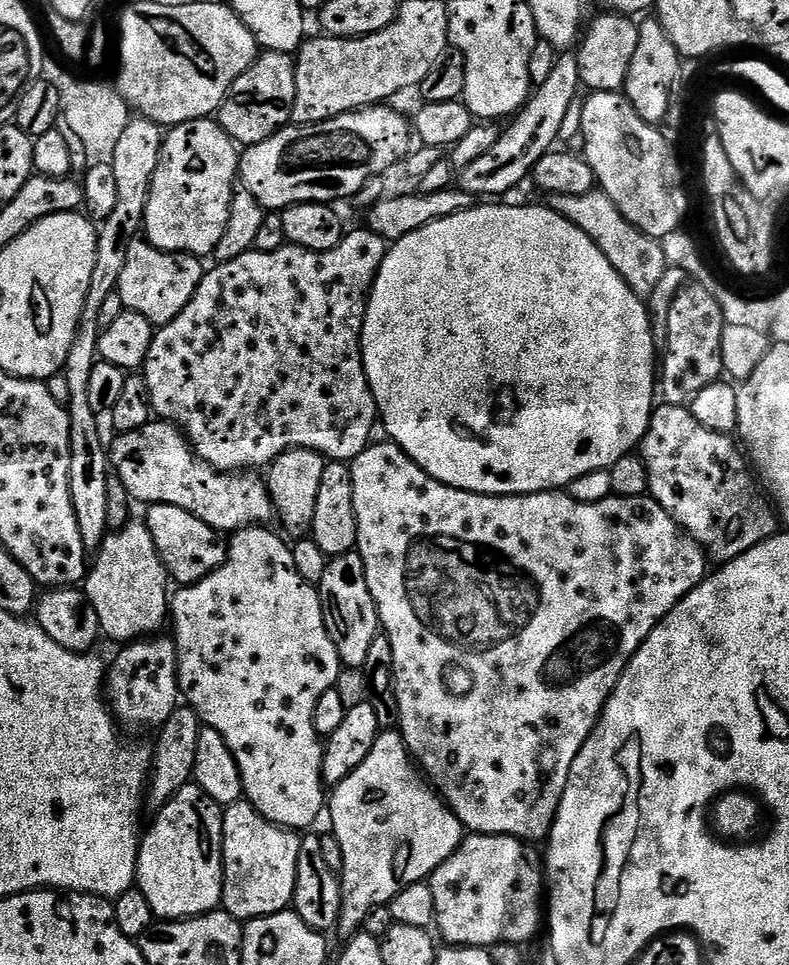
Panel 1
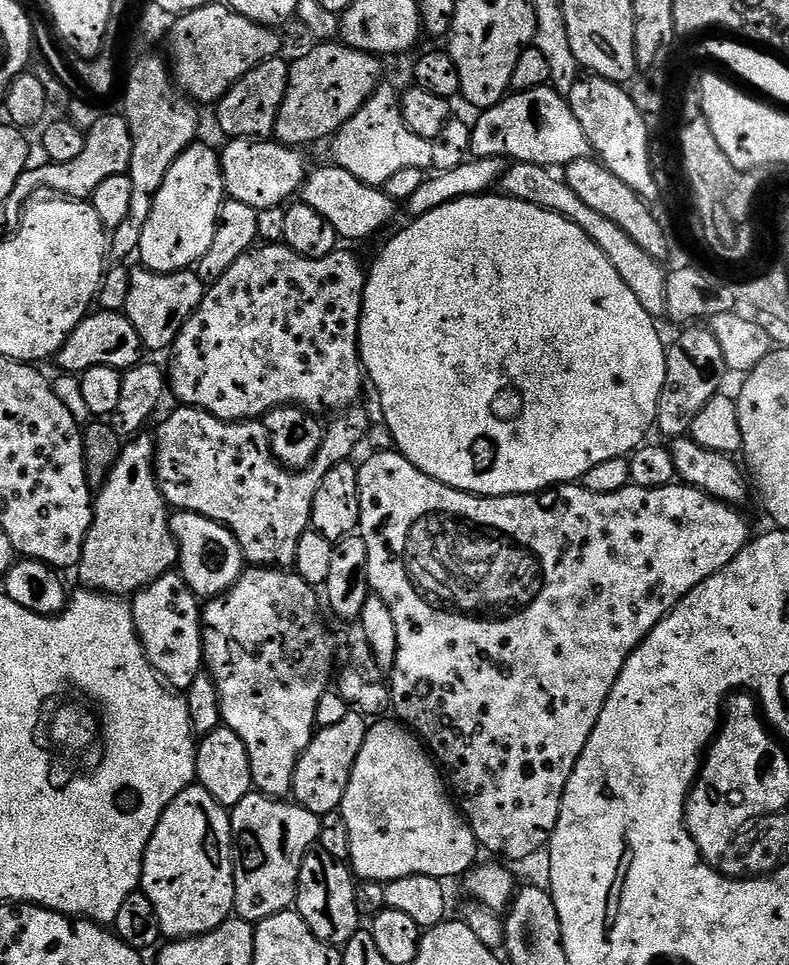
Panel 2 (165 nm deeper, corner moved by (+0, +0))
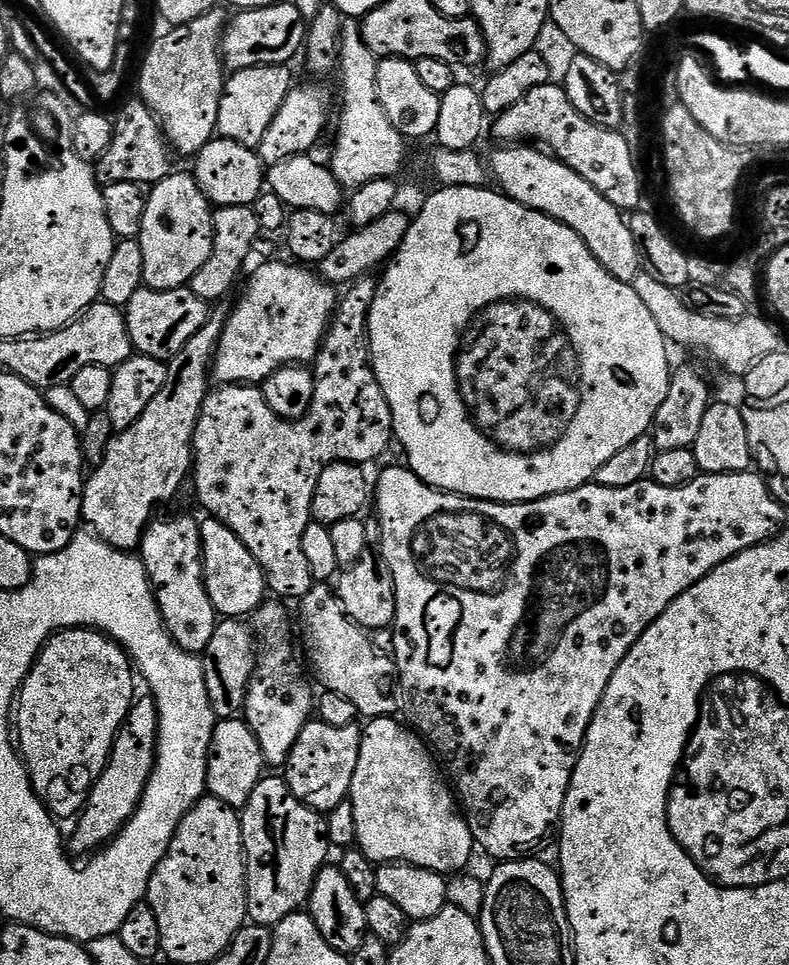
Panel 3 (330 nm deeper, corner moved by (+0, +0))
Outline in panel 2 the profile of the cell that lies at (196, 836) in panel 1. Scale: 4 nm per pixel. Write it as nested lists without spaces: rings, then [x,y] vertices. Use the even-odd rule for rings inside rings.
[[[193,786],[182,790],[166,806],[150,842],[146,846],[140,888],[154,902],[158,922],[162,926],[162,937],[169,941],[187,940],[189,936],[201,936],[213,932],[225,924],[236,907],[236,883],[232,865],[232,818],[229,809],[211,796],[206,789]]]

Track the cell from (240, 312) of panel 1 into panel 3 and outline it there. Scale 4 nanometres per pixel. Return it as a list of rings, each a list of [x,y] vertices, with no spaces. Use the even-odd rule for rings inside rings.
[[[272,260],[264,264],[248,280],[236,309],[227,313],[224,329],[216,347],[216,354],[210,369],[217,385],[254,384],[263,385],[274,370],[285,368],[287,364],[311,365],[320,354],[320,345],[328,335],[328,325],[336,312],[338,292],[323,276],[311,267],[301,266],[296,262],[283,264],[280,260]]]

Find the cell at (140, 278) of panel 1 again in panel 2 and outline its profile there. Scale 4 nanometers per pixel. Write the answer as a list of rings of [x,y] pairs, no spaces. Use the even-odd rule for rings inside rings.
[[[143,266],[131,269],[130,298],[126,298],[123,313],[138,330],[140,343],[152,352],[167,353],[176,342],[176,336],[182,326],[198,310],[202,302],[206,285],[195,271],[151,272]]]

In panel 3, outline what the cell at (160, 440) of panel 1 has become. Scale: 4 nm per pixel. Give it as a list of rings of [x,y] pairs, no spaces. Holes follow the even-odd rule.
[[[375,279],[358,280],[345,291],[348,292],[345,296],[343,293],[339,297],[336,312],[328,325],[328,335],[314,361],[314,402],[302,419],[293,422],[274,414],[266,402],[263,387],[254,384],[225,384],[209,391],[202,402],[192,443],[196,496],[209,517],[220,520],[238,534],[246,550],[254,554],[258,566],[264,571],[268,592],[284,602],[300,601],[314,583],[310,561],[302,550],[302,534],[306,526],[313,523],[314,486],[318,486],[322,470],[336,460],[379,461],[381,454],[394,443],[390,406],[386,394],[382,394],[382,386],[378,386],[378,378],[372,369],[372,353],[368,351],[368,315],[376,286]]]

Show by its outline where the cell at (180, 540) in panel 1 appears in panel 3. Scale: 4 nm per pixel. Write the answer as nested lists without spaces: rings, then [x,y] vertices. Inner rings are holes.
[[[208,518],[200,525],[202,534],[202,554],[204,555],[204,585],[214,610],[224,618],[248,618],[265,603],[268,582],[264,571],[258,566],[254,554],[224,523]]]

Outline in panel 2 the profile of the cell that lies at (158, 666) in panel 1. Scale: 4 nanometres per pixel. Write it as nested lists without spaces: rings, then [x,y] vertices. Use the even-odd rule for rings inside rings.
[[[173,570],[150,582],[130,600],[132,621],[150,666],[159,672],[169,688],[184,694],[202,674],[204,664],[204,613],[201,597],[186,586],[179,571]]]

